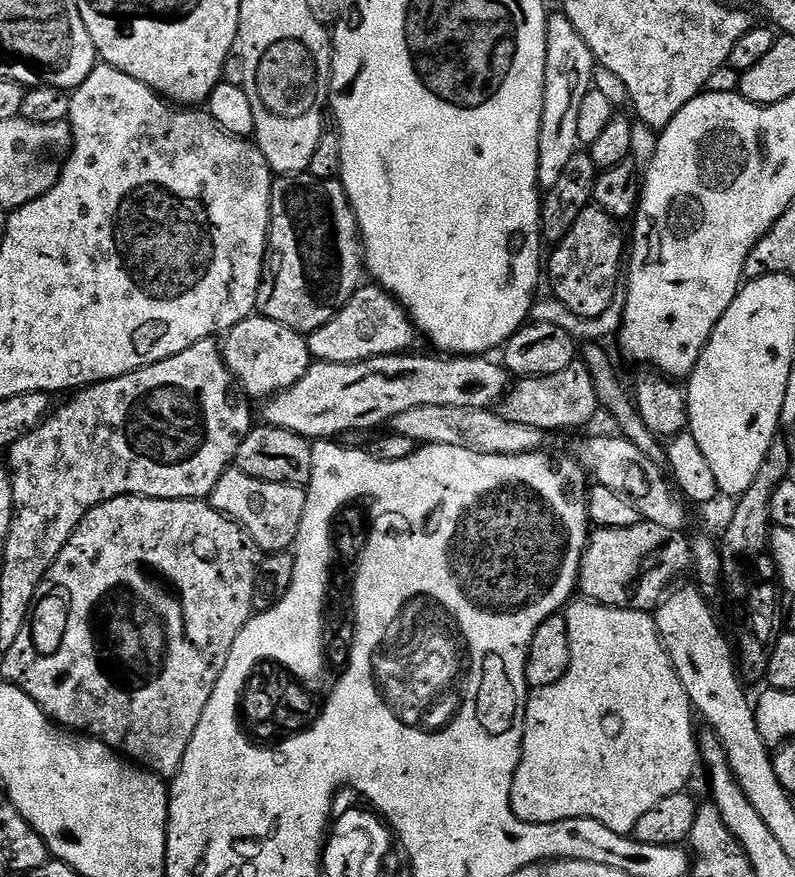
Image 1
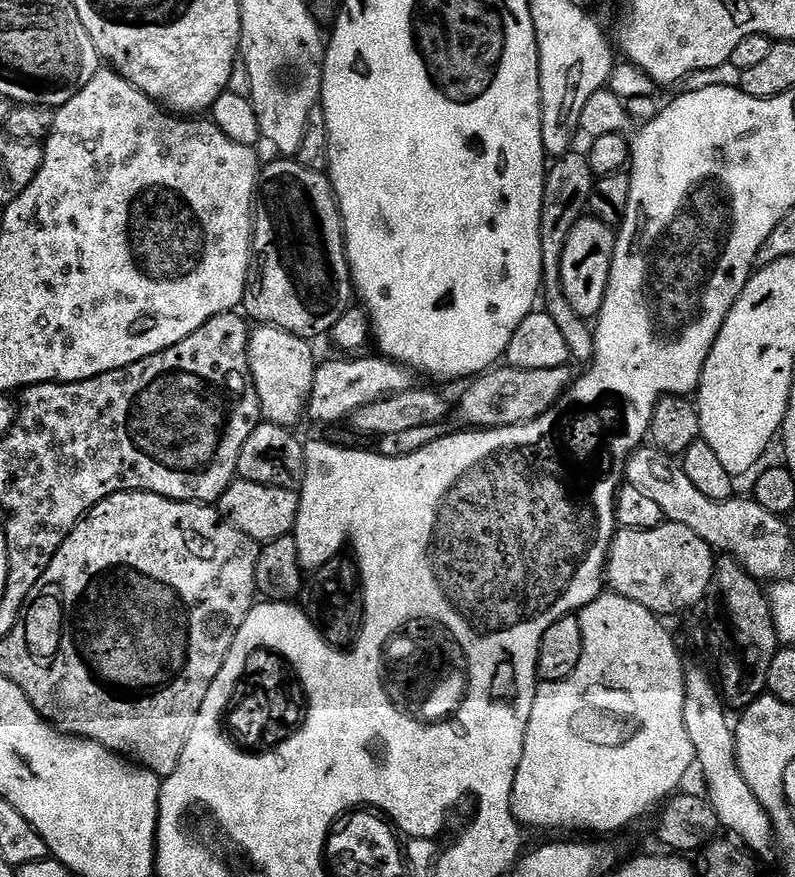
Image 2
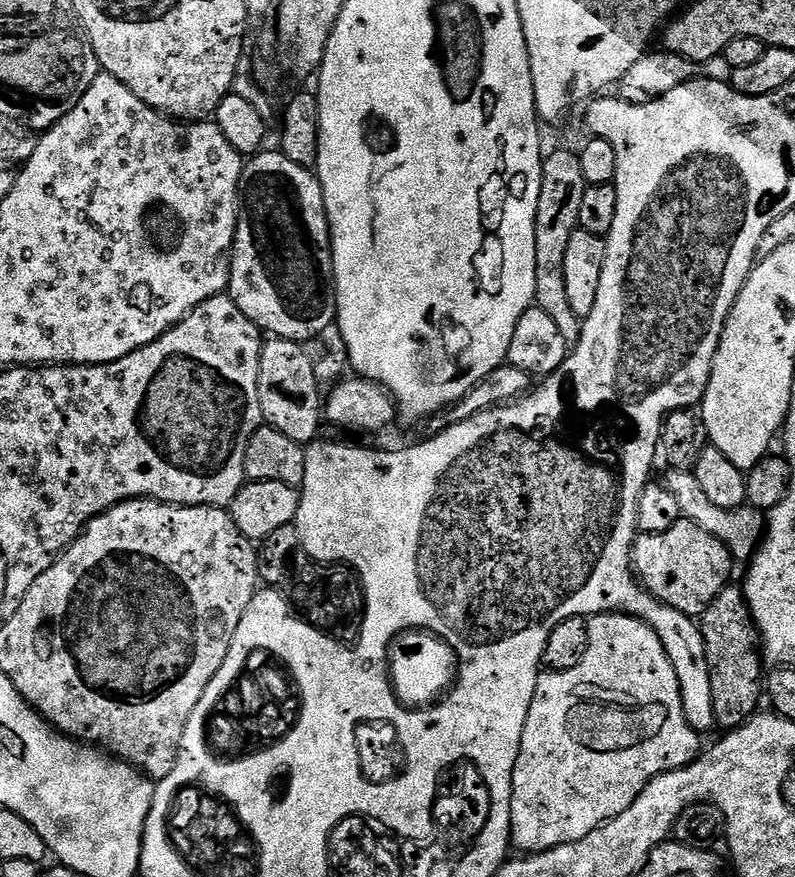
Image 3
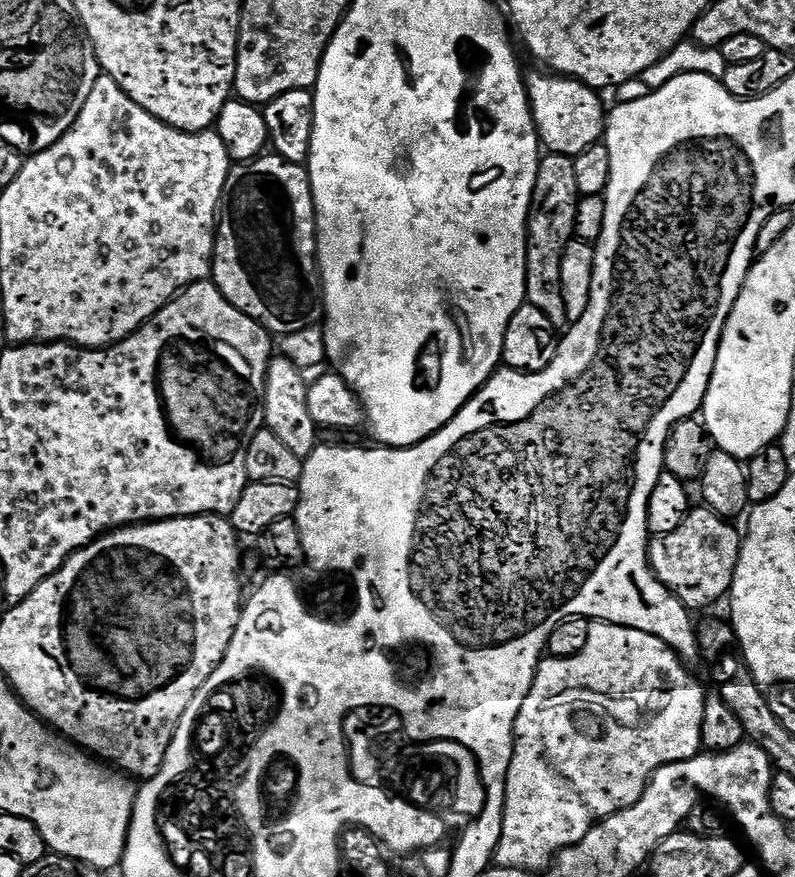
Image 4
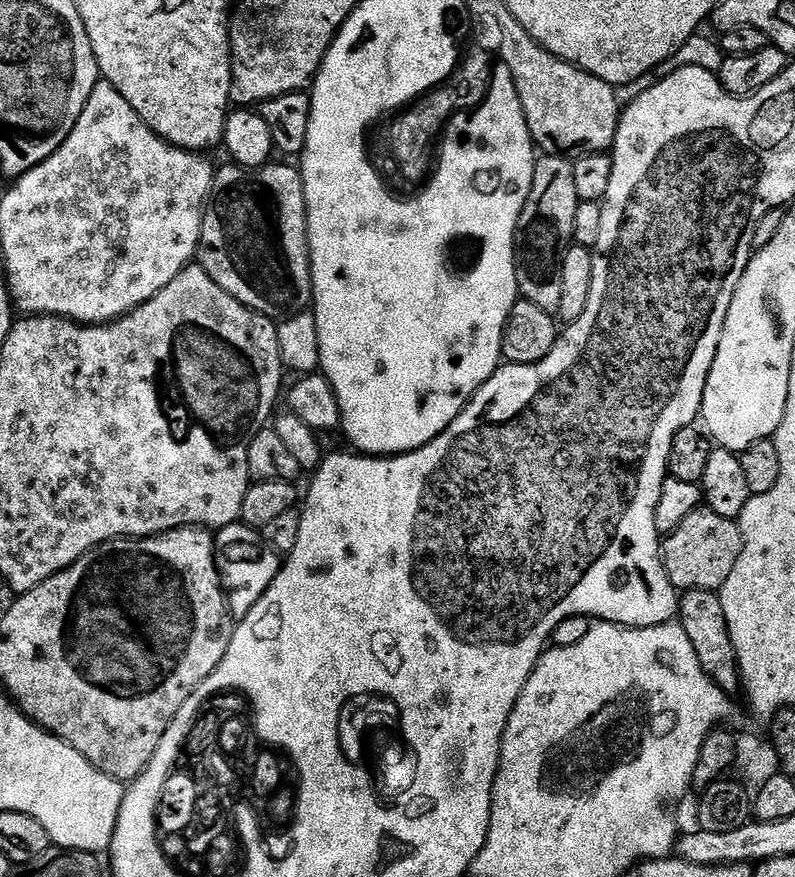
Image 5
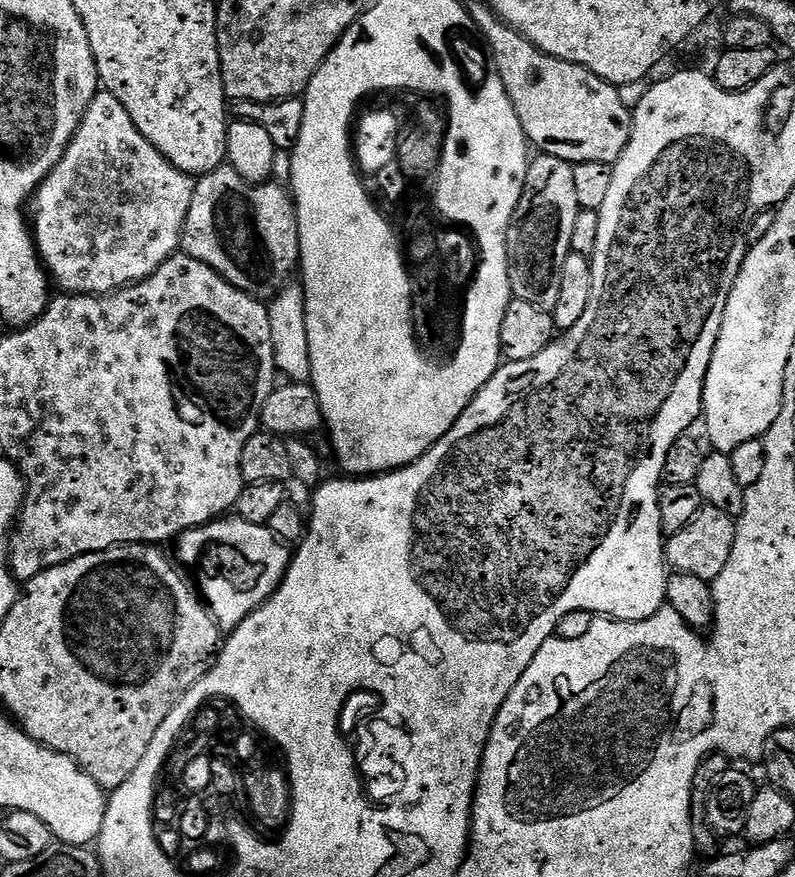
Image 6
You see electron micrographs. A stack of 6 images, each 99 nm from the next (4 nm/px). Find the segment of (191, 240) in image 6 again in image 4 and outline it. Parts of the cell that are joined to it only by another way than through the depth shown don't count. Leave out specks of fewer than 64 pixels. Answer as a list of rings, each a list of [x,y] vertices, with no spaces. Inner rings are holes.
[[[261,154],[251,162],[240,162],[233,167],[232,173],[226,178],[226,186],[220,199],[220,214],[216,226],[216,245],[212,255],[210,279],[235,308],[242,310],[242,314],[258,321],[267,332],[272,333],[273,337],[279,338],[286,334],[294,334],[294,330],[315,328],[323,321],[324,286],[320,283],[320,258],[316,254],[316,207],[314,206],[314,194],[305,165],[295,164],[275,154]]]

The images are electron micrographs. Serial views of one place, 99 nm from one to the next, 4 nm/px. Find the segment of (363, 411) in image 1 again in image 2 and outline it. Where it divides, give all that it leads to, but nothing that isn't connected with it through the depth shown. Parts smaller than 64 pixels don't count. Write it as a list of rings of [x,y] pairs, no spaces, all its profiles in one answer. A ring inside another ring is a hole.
[[[373,354],[365,360],[360,358],[340,358],[344,360],[328,360],[316,369],[314,386],[308,399],[307,415],[321,420],[324,424],[336,424],[339,420],[347,421],[359,408],[373,404],[385,396],[399,395],[409,392],[414,387],[413,373],[404,365]]]

